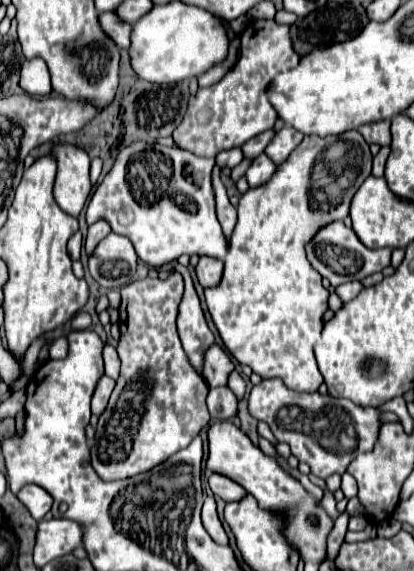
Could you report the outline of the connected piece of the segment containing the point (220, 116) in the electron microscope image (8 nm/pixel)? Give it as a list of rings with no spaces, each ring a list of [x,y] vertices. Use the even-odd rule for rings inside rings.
[[[252,20],[242,32],[242,50],[236,66],[214,86],[198,88],[196,94],[190,94],[188,110],[172,134],[174,144],[198,156],[214,158],[220,150],[242,146],[252,136],[270,130],[278,114],[264,98],[264,90],[270,84],[272,74],[294,68],[298,60],[300,56],[290,44],[288,26],[280,26],[274,20]]]

